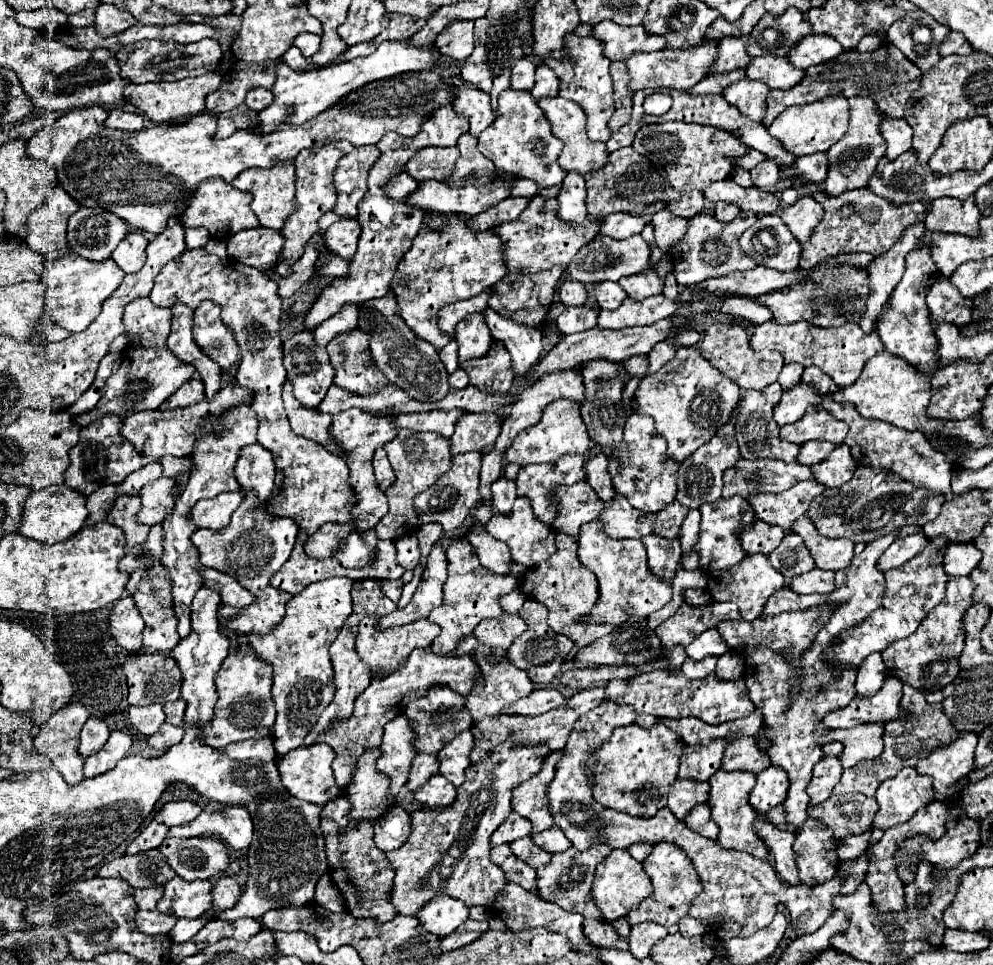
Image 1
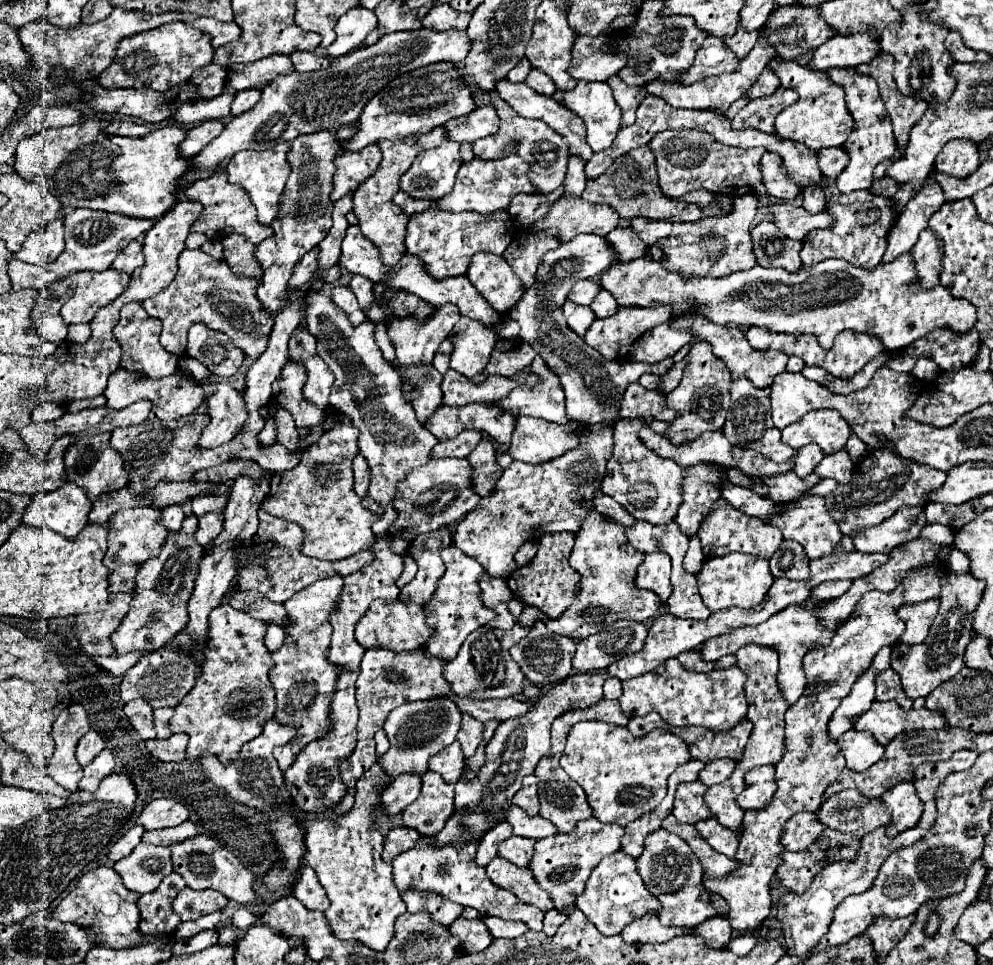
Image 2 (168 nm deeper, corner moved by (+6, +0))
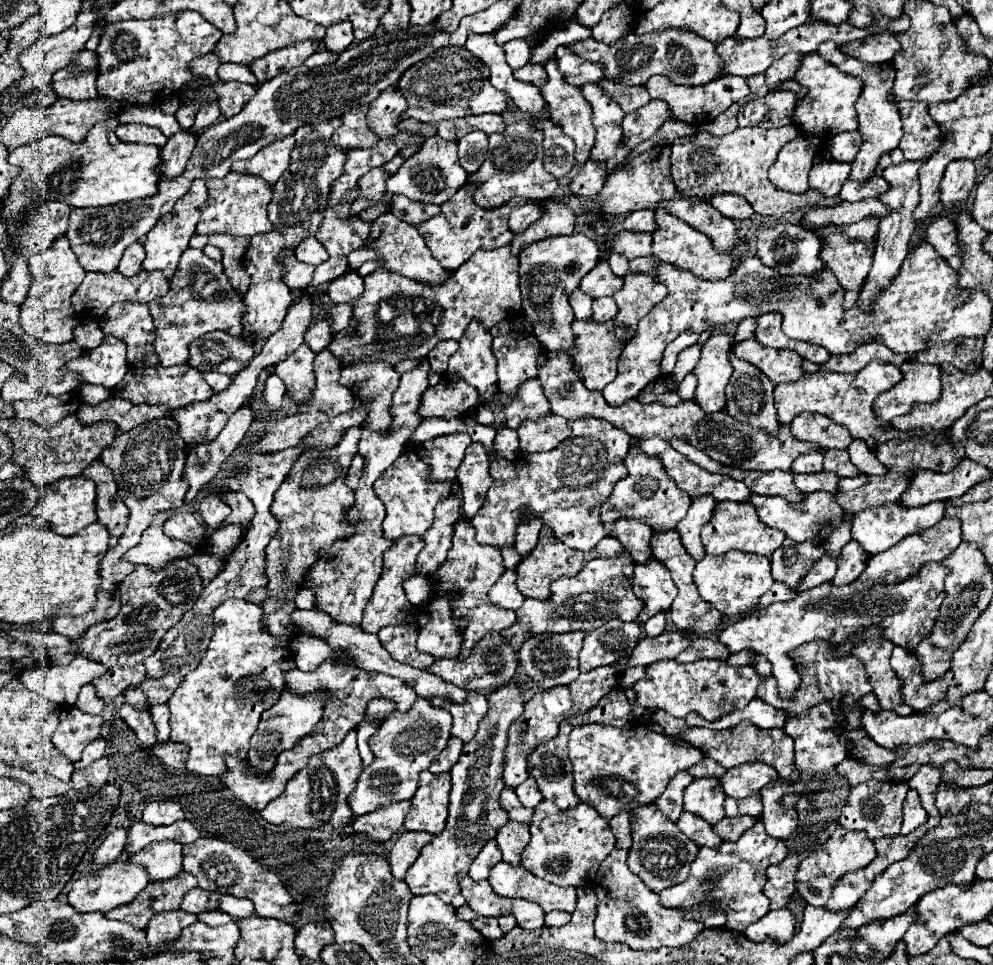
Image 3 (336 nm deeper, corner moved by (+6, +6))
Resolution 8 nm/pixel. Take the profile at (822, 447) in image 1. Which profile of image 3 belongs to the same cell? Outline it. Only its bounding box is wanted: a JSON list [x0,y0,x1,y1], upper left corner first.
[792,450,822,474]

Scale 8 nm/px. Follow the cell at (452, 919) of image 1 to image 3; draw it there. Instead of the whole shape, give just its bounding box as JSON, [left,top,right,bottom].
[406,678,524,902]

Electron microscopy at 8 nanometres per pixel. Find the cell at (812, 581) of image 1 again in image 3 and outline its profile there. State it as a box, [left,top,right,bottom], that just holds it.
[832,540,870,586]

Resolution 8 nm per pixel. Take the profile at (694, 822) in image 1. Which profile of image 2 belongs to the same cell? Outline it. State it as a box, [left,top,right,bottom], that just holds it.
[696,818,738,858]

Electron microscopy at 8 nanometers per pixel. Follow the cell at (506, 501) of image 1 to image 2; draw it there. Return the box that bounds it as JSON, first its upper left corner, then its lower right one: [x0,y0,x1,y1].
[468,440,502,498]

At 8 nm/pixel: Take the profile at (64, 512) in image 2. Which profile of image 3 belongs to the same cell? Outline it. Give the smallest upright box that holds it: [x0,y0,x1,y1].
[32,478,96,536]

